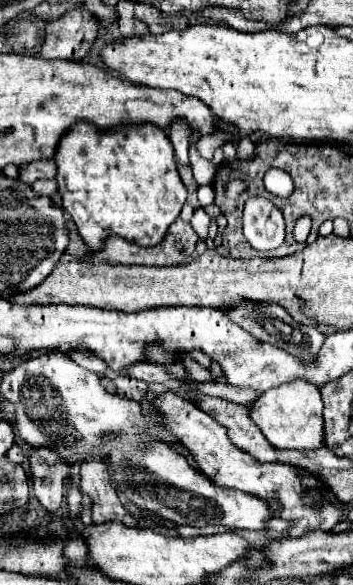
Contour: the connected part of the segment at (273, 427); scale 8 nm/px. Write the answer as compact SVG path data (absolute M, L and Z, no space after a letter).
M294 379L280 387L264 391L250 405L250 419L260 427L264 437L278 449L318 449L322 447L322 399L316 385Z

